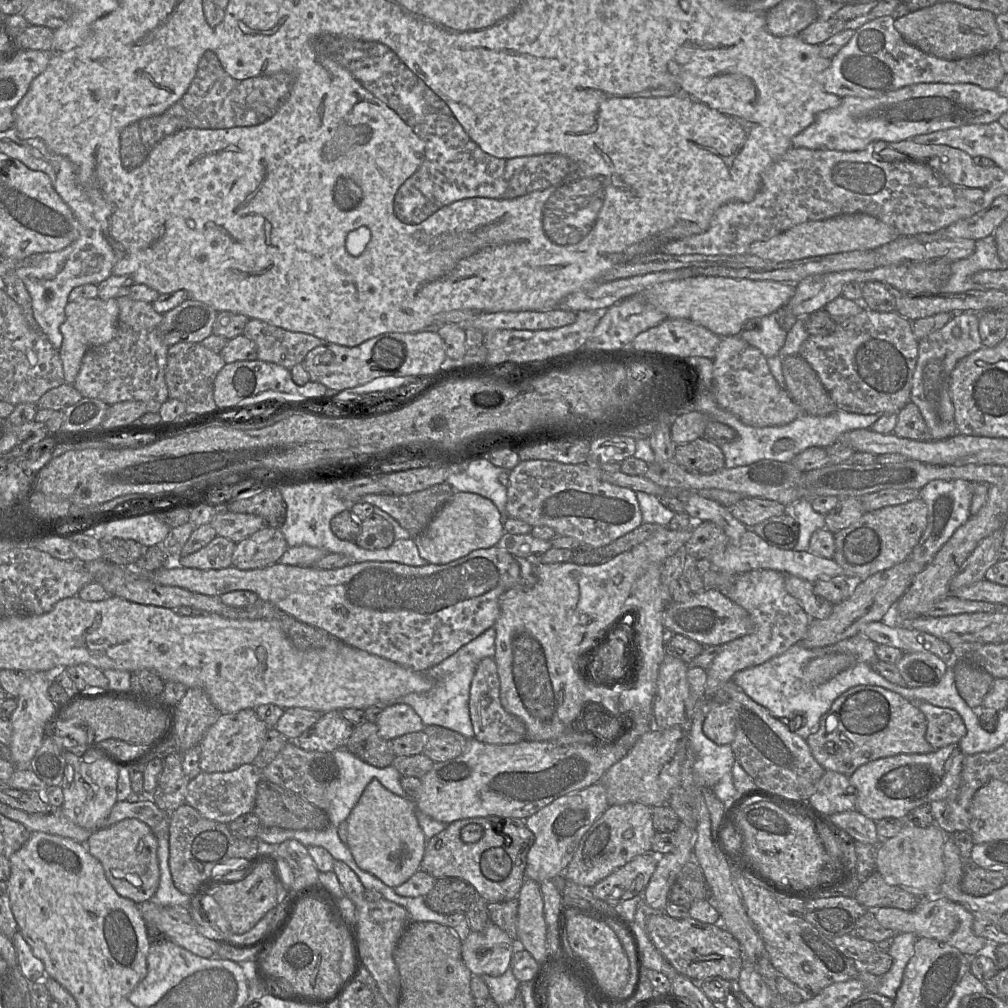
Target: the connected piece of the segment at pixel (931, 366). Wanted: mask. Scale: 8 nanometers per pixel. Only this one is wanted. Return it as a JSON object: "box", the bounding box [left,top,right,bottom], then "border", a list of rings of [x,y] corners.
{"box":[910,313,983,440],"border":[[[954,313],[952,319],[941,329],[919,341],[910,401],[919,408],[931,440],[944,440],[957,433],[950,396],[951,373],[960,360],[983,347],[979,335],[979,314]]]}

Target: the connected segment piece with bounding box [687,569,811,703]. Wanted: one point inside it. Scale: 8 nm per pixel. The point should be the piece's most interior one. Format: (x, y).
(779, 621)

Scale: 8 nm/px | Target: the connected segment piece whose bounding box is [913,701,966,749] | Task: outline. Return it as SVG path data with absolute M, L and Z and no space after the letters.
M921 701L913 702L927 721L925 739L935 749L958 744L966 734L961 716L953 709L934 706Z

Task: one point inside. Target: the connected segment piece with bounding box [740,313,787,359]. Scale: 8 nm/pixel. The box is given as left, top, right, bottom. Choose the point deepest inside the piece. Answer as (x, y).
(769, 337)

